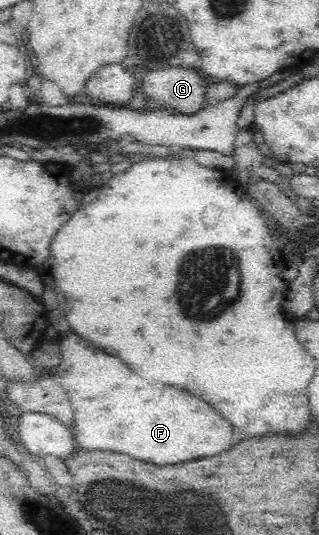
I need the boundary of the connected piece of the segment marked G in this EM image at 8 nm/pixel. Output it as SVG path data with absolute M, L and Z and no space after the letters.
M195 67L142 71L142 90L175 113L193 115L206 105L204 78Z

